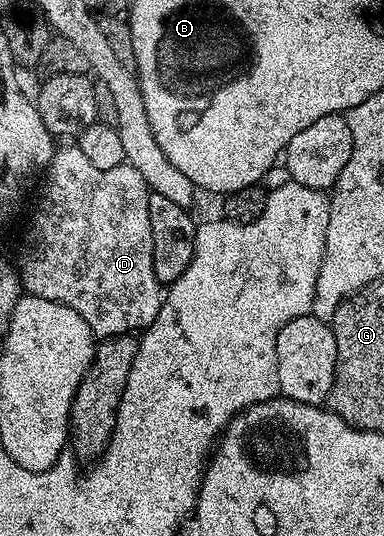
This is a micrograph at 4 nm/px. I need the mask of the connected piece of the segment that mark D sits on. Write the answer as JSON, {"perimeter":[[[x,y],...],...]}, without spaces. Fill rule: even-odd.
{"perimeter":[[[59,146],[55,149],[55,157],[45,169],[46,176],[43,193],[40,194],[39,201],[36,202],[35,209],[27,220],[27,229],[23,232],[23,249],[19,252],[19,269],[17,269],[22,287],[30,295],[56,300],[65,308],[77,310],[77,314],[81,314],[81,318],[89,322],[92,332],[99,338],[139,334],[150,328],[163,308],[165,292],[157,274],[153,274],[153,230],[149,226],[149,198],[152,191],[147,187],[145,178],[141,178],[141,170],[137,170],[132,164],[126,162],[121,166],[113,166],[113,170],[97,170],[97,166],[92,166],[85,158],[85,154],[81,154],[78,146],[71,146],[71,148]]]}

